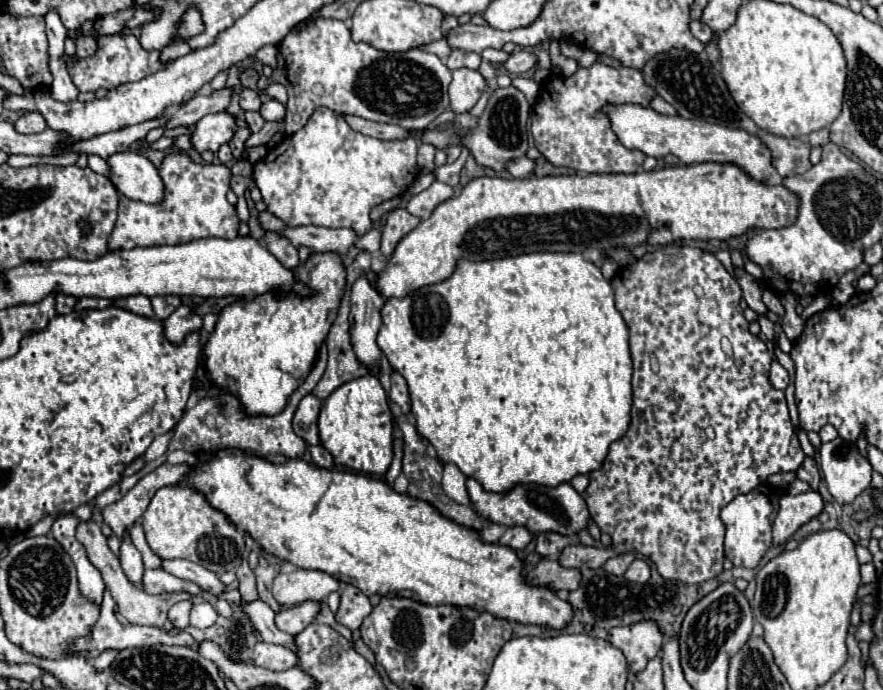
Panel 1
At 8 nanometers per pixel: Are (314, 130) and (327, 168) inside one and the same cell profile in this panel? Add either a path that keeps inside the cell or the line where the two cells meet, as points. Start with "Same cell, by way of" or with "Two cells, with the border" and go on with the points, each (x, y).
Same cell, by way of (323, 149)

